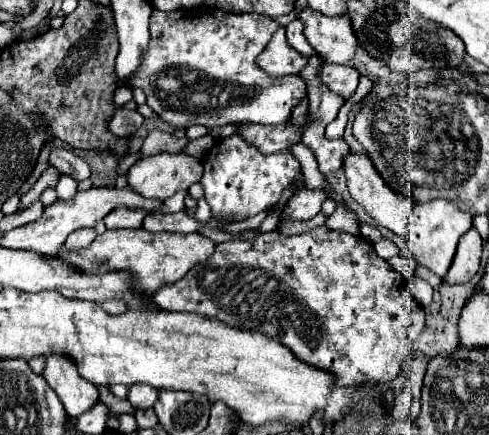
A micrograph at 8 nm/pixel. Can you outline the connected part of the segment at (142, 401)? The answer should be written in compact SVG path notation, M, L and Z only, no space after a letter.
M132 385L128 387L128 401L134 409L150 409L158 399L158 389L150 385Z

